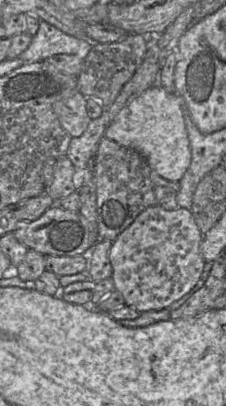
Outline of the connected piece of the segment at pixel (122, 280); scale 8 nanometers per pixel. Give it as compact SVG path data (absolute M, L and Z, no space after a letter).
M159 205L148 207L111 242L109 260L115 290L122 294L126 305L139 312L168 308L186 295L202 275L206 263L200 251L202 239L203 235L190 210L178 207L167 211Z

